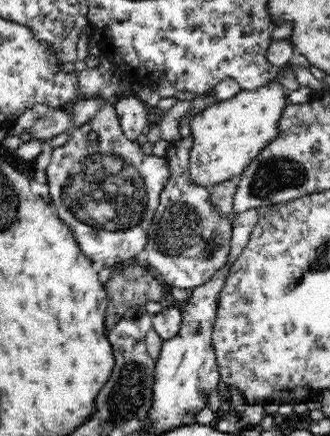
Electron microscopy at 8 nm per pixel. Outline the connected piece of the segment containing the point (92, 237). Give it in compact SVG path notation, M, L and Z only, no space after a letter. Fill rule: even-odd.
M103 103L97 113L92 113L85 121L73 125L69 133L67 142L54 148L51 164L46 168L51 204L56 208L58 217L75 234L75 240L83 255L93 264L103 264L107 268L115 268L117 264L129 264L147 246L148 230L152 226L160 194L170 175L167 160L157 155L147 155L137 139L132 141L125 136L115 106L111 103ZM90 132L99 135L97 142L88 140Z

